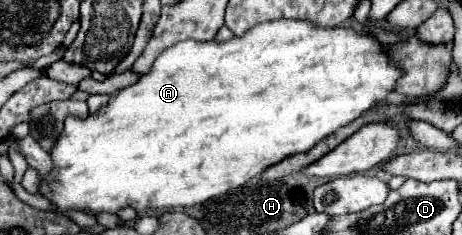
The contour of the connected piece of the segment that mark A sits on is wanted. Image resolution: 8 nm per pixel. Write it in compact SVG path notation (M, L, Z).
M274 20L274 24L260 24L258 28L246 32L246 36L242 38L234 36L232 40L226 42L184 40L174 48L162 52L162 56L156 58L148 74L144 74L136 84L122 88L116 96L110 96L108 104L102 106L96 114L88 114L86 118L68 116L64 120L64 130L50 150L54 172L50 172L50 176L40 180L40 194L50 200L56 212L62 214L76 210L86 214L100 214L100 212L116 214L126 206L132 206L134 210L142 212L176 206L194 206L222 192L228 192L230 188L242 186L246 180L254 178L268 166L276 164L278 160L284 160L288 154L310 150L314 144L318 144L318 140L330 136L338 128L356 120L366 108L370 108L370 104L384 100L386 94L394 90L398 76L400 72L390 64L386 52L378 52L378 42L372 36L354 32L352 28L310 28L310 24L302 24L300 20Z

